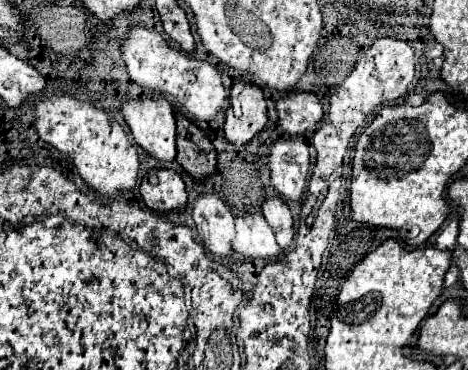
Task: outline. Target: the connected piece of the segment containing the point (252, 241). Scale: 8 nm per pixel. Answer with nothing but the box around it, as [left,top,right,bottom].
[233,213,281,259]

